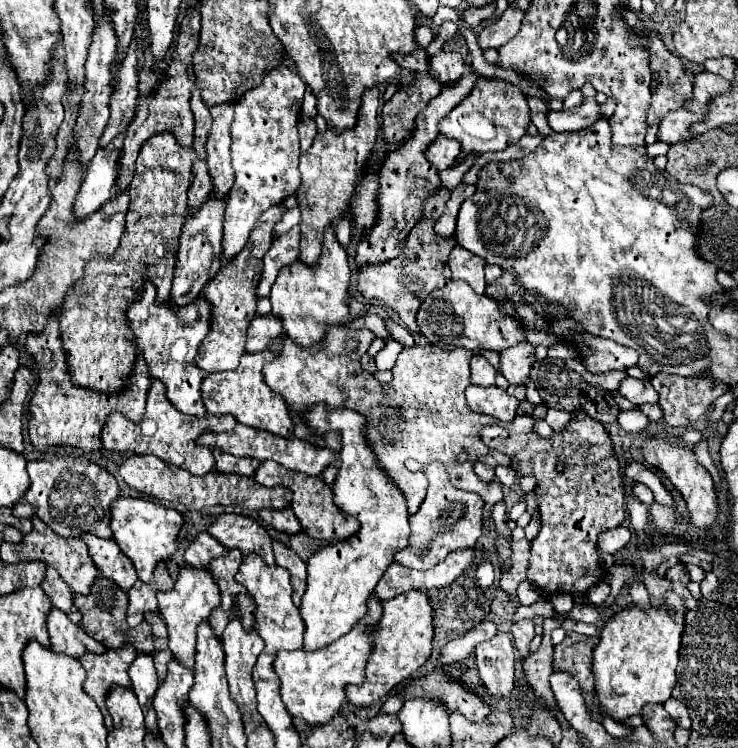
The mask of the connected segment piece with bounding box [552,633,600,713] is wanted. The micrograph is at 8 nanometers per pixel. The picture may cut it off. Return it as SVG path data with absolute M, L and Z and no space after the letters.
M578 633L566 635L566 639L554 647L554 661L552 661L554 671L564 671L576 677L588 713L592 713L594 705L594 677L590 671L590 663L592 663L592 649L594 645L598 645L598 641L600 641L598 637L586 637Z

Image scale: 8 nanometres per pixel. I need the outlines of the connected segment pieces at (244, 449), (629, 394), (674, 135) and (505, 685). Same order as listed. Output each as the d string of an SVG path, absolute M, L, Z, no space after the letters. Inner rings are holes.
M240 423L228 433L202 433L196 443L206 445L210 449L220 449L220 451L232 453L236 457L254 457L254 459L260 459L260 461L274 459L282 467L292 469L292 471L300 471L300 473L306 473L306 475L320 475L324 467L334 463L334 451L330 451L326 447L316 447L316 445L304 441L304 439L298 439L298 437L288 437L288 439L286 437L276 437L274 433L258 431L258 429L248 427L248 425L240 425Z
M626 377L620 387L618 387L620 395L624 395L628 401L632 401L634 405L644 405L644 403L656 403L656 389L652 389L652 383L648 379L634 379L634 377Z
M680 107L672 113L668 113L668 117L664 117L660 121L660 133L658 133L658 139L664 141L664 143L678 143L678 141L684 141L690 137L690 127L698 121L698 117Z
M498 633L476 647L480 679L494 699L512 697L516 689L516 653L508 633Z

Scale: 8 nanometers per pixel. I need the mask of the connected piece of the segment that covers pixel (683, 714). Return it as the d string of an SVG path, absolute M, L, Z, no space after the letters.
M670 697L666 703L664 703L664 709L672 715L672 719L676 721L678 727L684 727L684 729L690 729L690 715L688 715L688 709L682 701Z

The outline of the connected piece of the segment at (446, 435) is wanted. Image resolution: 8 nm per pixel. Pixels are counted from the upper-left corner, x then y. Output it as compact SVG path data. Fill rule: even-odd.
M330 327L322 345L320 347L310 347L310 349L302 349L298 347L292 339L288 337L278 337L274 343L270 343L270 349L278 355L272 363L264 365L262 373L264 373L264 381L266 385L278 393L292 409L292 413L296 413L300 419L304 419L304 415L308 413L308 409L312 409L318 403L324 403L328 409L356 409L358 413L364 415L366 419L366 427L364 427L364 437L370 445L370 449L376 453L378 465L384 467L384 473L388 473L388 477L392 477L392 483L404 491L404 497L408 501L408 513L416 513L420 503L424 501L426 495L426 487L428 481L424 477L422 471L410 471L406 467L408 459L414 461L442 461L448 469L448 473L452 473L452 485L464 489L464 491L472 491L478 493L486 505L494 505L496 501L502 499L502 487L500 485L484 485L478 475L474 473L474 461L478 455L502 455L498 451L490 451L482 441L480 441L480 429L484 425L492 425L496 423L494 417L488 415L480 415L480 413L472 413L472 409L468 409L466 401L464 401L464 389L470 385L470 357L474 355L470 349L440 349L436 345L414 345L410 349L404 349L404 353L400 355L400 363L396 363L394 367L394 377L390 383L380 383L378 379L374 379L374 375L370 375L368 371L364 371L360 367L360 357L368 351L370 343L374 341L374 333L366 327L362 329L350 329L350 327ZM466 453L468 461L462 465L454 465L454 457Z

